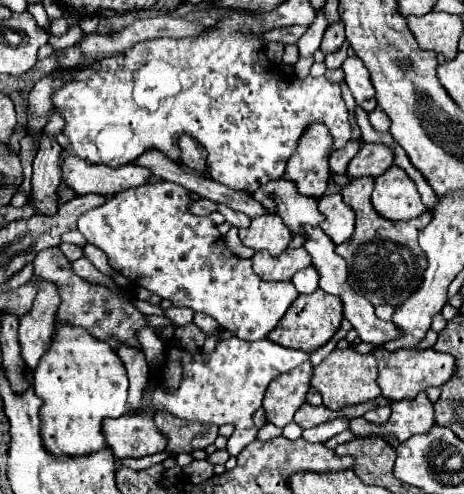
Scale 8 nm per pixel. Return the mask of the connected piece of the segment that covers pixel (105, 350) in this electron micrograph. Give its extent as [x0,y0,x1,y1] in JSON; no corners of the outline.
[34,325,128,457]

